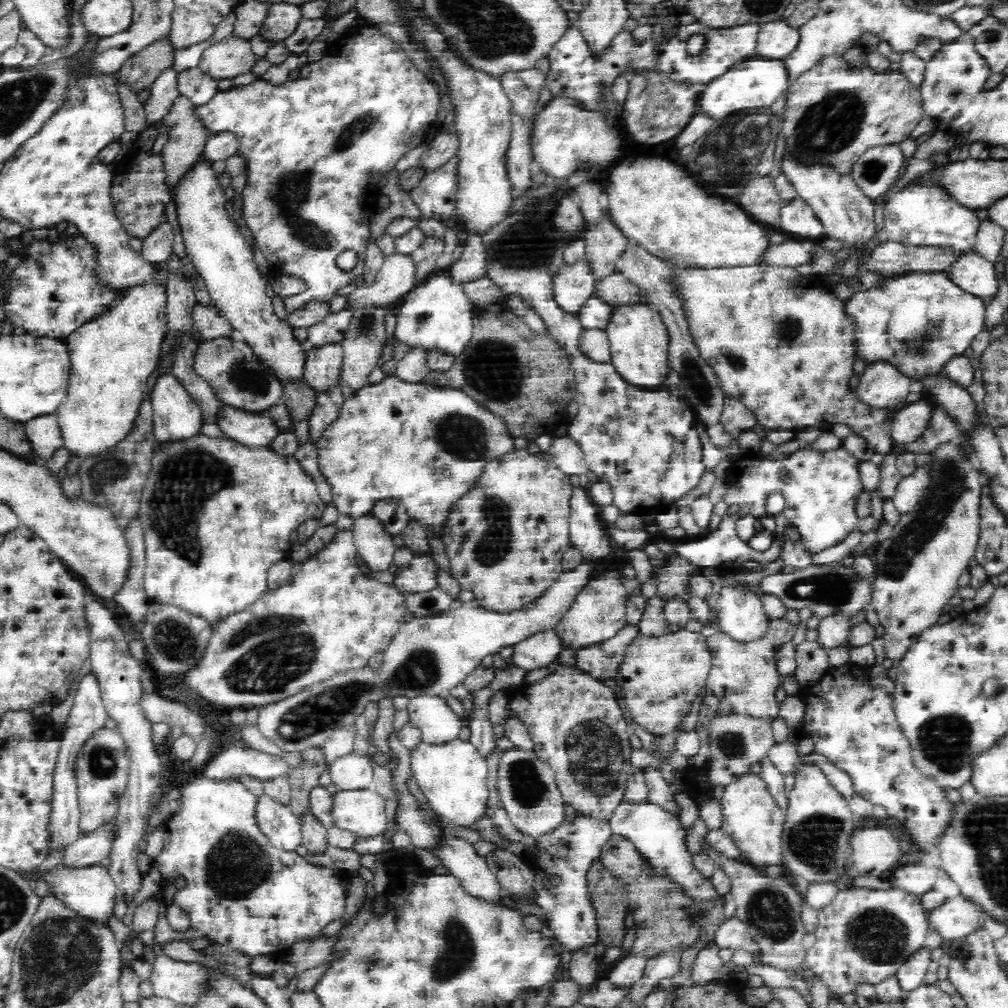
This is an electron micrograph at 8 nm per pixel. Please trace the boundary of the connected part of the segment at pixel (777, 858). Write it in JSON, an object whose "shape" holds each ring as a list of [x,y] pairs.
{"shape":[[[743,772],[734,782],[727,784],[722,792],[722,830],[732,835],[732,839],[744,849],[744,862],[755,867],[771,864],[784,865],[781,851],[781,832],[785,811],[769,794],[767,784],[759,774]]]}

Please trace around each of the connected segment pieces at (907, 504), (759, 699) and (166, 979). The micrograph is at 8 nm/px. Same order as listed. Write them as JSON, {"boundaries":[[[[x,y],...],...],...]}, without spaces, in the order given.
{"boundaries":[[[[925,465],[919,467],[918,470],[910,474],[910,476],[901,478],[896,494],[892,499],[892,504],[894,504],[901,516],[913,513],[918,501],[921,500],[924,494],[924,489],[928,481],[927,467]]],[[[780,618],[769,619],[765,633],[751,641],[741,643],[732,640],[720,630],[707,638],[707,644],[711,653],[711,670],[705,680],[705,686],[719,698],[719,708],[722,709],[722,712],[746,713],[753,717],[768,717],[772,720],[779,716],[779,704],[774,699],[776,698],[776,690],[784,682],[784,675],[778,668],[778,654],[780,654],[782,646],[792,640],[794,633],[795,629]]],[[[153,930],[140,934],[144,945],[152,948],[156,954],[152,964],[150,982],[154,995],[166,997],[180,1004],[191,1006],[198,994],[198,985],[203,981],[203,970],[196,962],[187,963],[174,960],[164,952],[154,937]]]]}

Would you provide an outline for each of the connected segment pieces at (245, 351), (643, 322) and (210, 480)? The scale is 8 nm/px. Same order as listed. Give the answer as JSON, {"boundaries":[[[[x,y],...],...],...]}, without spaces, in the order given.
{"boundaries":[[[[238,336],[201,339],[191,354],[191,367],[227,406],[249,413],[270,409],[281,401],[284,384],[278,373]]],[[[646,302],[615,305],[611,308],[610,318],[604,329],[610,341],[612,364],[624,379],[643,388],[654,388],[664,382],[670,370],[670,333],[666,327],[660,312]]],[[[202,434],[192,440],[168,444],[160,451],[154,451],[151,461],[152,466],[142,489],[138,512],[145,531],[145,592],[151,602],[176,605],[205,618],[213,625],[226,620],[230,615],[246,610],[268,591],[268,569],[274,563],[288,559],[291,547],[289,538],[292,532],[306,522],[321,524],[324,508],[327,506],[318,495],[314,476],[300,464],[300,460],[294,454],[282,455],[273,448],[248,448],[230,438],[212,438]]]]}

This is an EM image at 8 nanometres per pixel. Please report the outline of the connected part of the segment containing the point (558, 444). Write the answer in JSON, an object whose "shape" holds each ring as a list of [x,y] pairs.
{"shape":[[[569,434],[554,438],[549,453],[555,465],[570,476],[580,476],[589,470],[582,447]]]}

